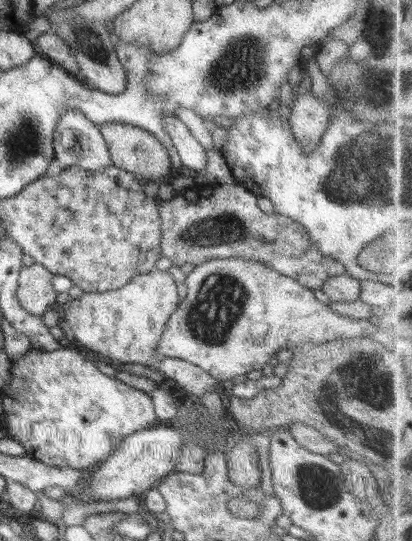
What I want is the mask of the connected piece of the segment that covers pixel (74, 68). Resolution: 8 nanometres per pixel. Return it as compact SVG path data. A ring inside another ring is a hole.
M46 32L33 40L33 46L38 54L49 57L53 62L61 65L68 73L79 73L79 64L75 60L75 56L71 54L71 46L59 38L55 32Z

